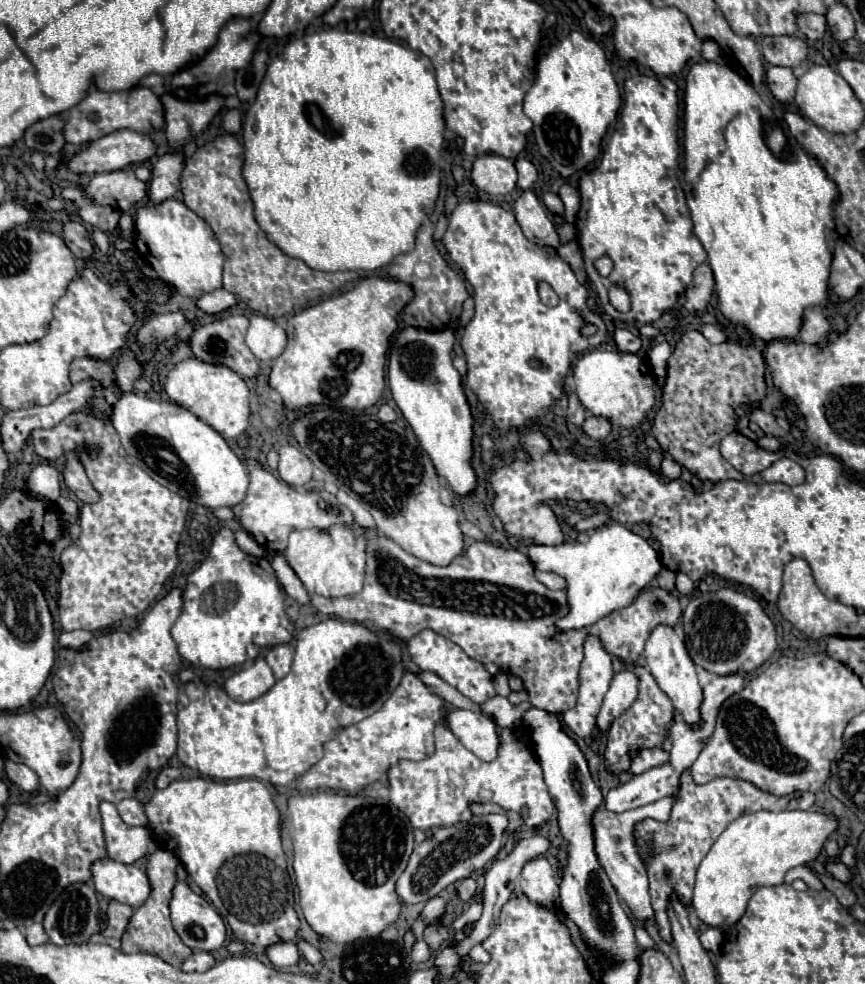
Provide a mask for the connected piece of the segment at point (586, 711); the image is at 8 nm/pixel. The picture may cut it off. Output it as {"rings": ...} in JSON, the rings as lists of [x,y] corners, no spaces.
{"rings":[[[588,634],[586,640],[584,640],[584,660],[580,664],[580,674],[578,674],[578,680],[580,680],[580,688],[578,688],[578,700],[576,700],[576,706],[572,710],[566,710],[564,714],[560,714],[562,722],[580,738],[588,738],[592,732],[594,732],[594,724],[596,724],[596,712],[600,710],[600,704],[602,704],[602,698],[610,686],[610,680],[614,676],[614,670],[612,670],[612,656],[606,652],[606,648],[602,646],[602,642]]]}

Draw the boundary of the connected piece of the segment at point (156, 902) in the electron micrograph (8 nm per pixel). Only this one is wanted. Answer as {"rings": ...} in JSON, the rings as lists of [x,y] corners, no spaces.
{"rings":[[[158,848],[156,854],[150,854],[148,856],[148,864],[146,864],[146,874],[148,874],[148,880],[150,880],[150,896],[148,900],[138,906],[132,914],[132,918],[128,920],[128,926],[126,926],[126,932],[122,936],[122,952],[134,952],[134,948],[138,952],[146,952],[146,954],[154,954],[158,958],[162,958],[164,962],[172,964],[172,966],[180,966],[190,954],[192,950],[180,940],[180,936],[176,936],[174,928],[172,928],[172,922],[170,922],[170,912],[168,912],[168,904],[170,904],[170,896],[172,896],[172,888],[176,884],[176,864],[178,864],[178,858],[176,854],[170,854],[170,850],[164,850],[164,848]]]}

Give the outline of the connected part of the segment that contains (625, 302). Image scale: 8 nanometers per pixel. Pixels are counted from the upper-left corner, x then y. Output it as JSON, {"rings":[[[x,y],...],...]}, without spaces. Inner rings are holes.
{"rings":[[[614,284],[614,286],[608,290],[608,294],[610,294],[610,304],[612,304],[618,312],[630,312],[630,296],[628,296],[628,292],[626,292],[622,286]]]}

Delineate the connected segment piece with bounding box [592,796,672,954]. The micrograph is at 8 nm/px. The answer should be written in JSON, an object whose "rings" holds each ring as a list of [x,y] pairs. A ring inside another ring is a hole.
{"rings":[[[672,796],[656,800],[652,804],[622,812],[622,814],[614,814],[608,810],[596,810],[592,816],[592,834],[594,834],[594,850],[598,856],[598,862],[602,864],[602,868],[606,870],[610,882],[614,884],[616,892],[620,894],[620,898],[626,902],[626,906],[630,908],[630,912],[644,922],[644,928],[648,930],[648,934],[652,936],[652,940],[658,944],[658,948],[668,954],[670,952],[670,944],[666,944],[664,940],[660,940],[658,936],[658,928],[654,924],[654,912],[650,906],[650,896],[648,896],[648,876],[646,876],[646,868],[644,864],[640,864],[640,856],[636,856],[634,844],[632,844],[632,828],[638,820],[646,820],[646,818],[656,818],[656,820],[668,820],[670,816],[670,808],[672,808]]]}

